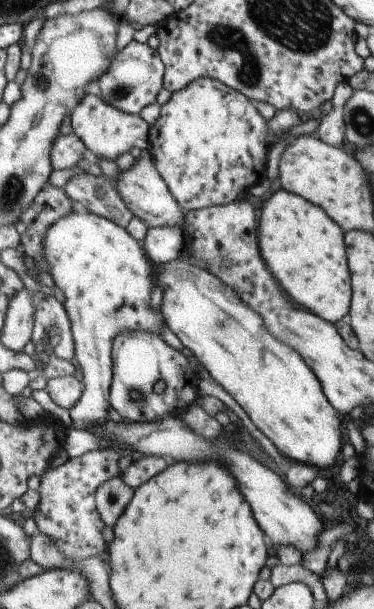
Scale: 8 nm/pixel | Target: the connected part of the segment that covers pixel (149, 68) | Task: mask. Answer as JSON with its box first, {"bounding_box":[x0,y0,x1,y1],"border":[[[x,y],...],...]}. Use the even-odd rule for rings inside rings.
{"bounding_box":[96,40,163,115],"border":[[[132,40],[115,53],[108,70],[96,81],[98,94],[106,104],[122,112],[138,115],[144,106],[156,100],[156,94],[163,87],[162,74],[163,64],[156,49],[148,47],[146,43]]]}

